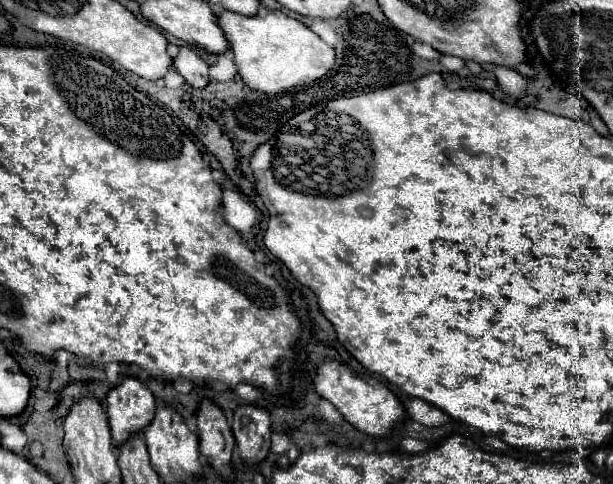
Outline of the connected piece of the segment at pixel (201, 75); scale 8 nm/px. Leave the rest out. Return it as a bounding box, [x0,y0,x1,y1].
[174,48,210,88]

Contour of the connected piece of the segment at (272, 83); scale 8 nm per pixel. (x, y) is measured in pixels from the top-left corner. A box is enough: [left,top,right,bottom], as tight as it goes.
[218,10,334,94]

